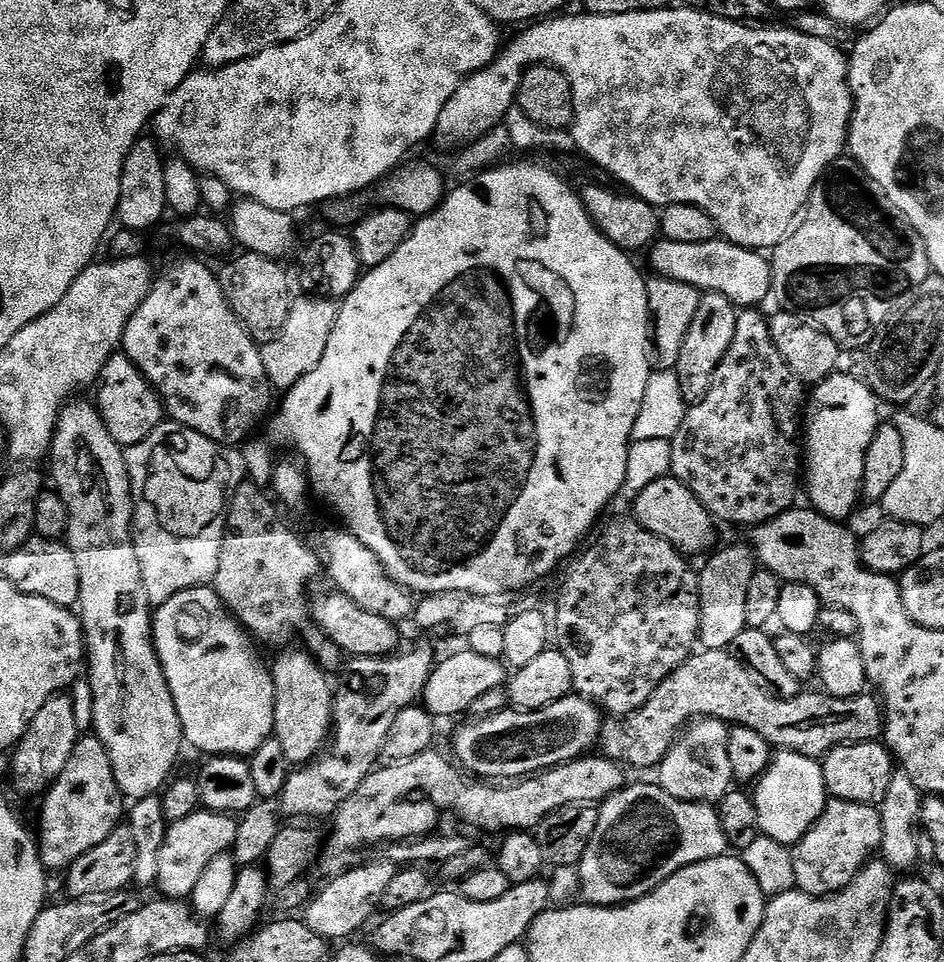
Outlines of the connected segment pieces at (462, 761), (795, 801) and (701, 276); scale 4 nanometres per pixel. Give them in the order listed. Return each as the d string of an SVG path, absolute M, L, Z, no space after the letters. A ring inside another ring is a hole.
M575 694L538 710L496 712L462 725L452 740L451 755L473 777L488 782L515 782L591 753L600 738L600 716L601 709L591 700Z
M777 751L768 763L768 769L754 785L754 799L761 833L773 844L791 846L798 843L810 826L822 818L822 810L830 799L823 763L797 752Z
M717 238L715 240L711 240L710 242L702 242L702 243L684 243L684 242L670 242L666 239L659 239L658 244L655 244L649 249L648 254L650 254L650 264L654 268L652 269L657 275L668 277L671 280L684 282L686 285L694 286L695 288L699 289L701 292L716 292L721 293L724 297L730 298L732 303L737 306L738 308L752 308L758 306L765 297L768 298L769 294L771 293L771 286L772 286L772 270L771 270L771 263L763 256L759 251L749 249L749 248L742 248L738 247L737 244L732 244L728 240L723 238Z

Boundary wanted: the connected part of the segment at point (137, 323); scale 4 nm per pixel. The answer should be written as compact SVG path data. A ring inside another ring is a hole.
M184 258L188 260L180 260L177 264L172 264L164 273L157 275L152 282L152 289L146 294L146 298L135 314L130 318L130 322L124 331L124 343L122 345L123 355L130 358L130 362L134 362L134 366L151 382L156 393L160 395L164 402L164 411L175 423L186 426L190 430L194 430L198 434L202 434L206 438L213 440L215 444L225 446L243 445L245 441L253 435L252 432L256 428L256 423L263 418L268 412L268 407L272 404L272 395L274 389L268 383L265 367L262 366L262 358L260 357L261 345L257 344L248 331L240 325L240 319L232 313L232 307L228 305L228 299L224 296L224 291L220 285L220 277L215 271L211 272L207 268L205 261L200 258Z

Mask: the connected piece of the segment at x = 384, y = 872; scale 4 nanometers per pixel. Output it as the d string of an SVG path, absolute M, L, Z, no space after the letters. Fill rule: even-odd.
M372 860L369 864L360 864L357 868L334 877L317 896L315 893L307 901L302 920L308 924L310 930L327 942L347 941L352 938L347 936L354 935L375 912L378 912L382 894L386 894L386 889L389 888L397 870L397 865L392 865L388 860Z

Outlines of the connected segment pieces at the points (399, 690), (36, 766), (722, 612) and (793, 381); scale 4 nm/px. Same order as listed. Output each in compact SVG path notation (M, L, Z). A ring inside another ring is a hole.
M420 644L417 648L406 648L390 656L379 656L378 658L362 656L347 661L348 669L346 669L346 664L340 685L337 683L334 688L330 743L326 751L316 759L309 760L299 770L289 771L286 786L280 791L278 797L280 811L285 817L311 818L316 821L322 819L323 816L325 818L335 816L342 802L346 802L346 798L350 798L350 794L354 794L354 790L358 790L358 786L366 782L369 774L376 771L381 763L380 755L382 746L386 742L386 734L390 734L390 726L394 726L394 718L398 718L402 710L413 707L421 699L434 667L430 645Z
M61 694L50 698L50 702L46 702L46 706L38 710L38 714L34 714L34 722L30 722L28 733L20 739L11 753L12 776L16 779L17 790L24 796L39 797L47 793L62 770L66 770L66 762L70 762L70 754L74 754L74 746L80 741L81 735L74 718L71 695Z
M732 544L721 552L713 551L707 557L708 565L699 569L700 577L700 639L707 651L722 652L731 649L734 638L748 627L746 622L746 586L756 573L758 561L749 545Z
M744 310L737 315L734 342L730 342L730 350L722 358L722 362L710 382L710 390L702 399L685 411L682 426L678 430L676 437L671 441L671 475L675 479L682 481L696 495L698 502L702 502L702 506L706 506L708 513L717 521L725 520L728 524L748 524L747 526L765 524L774 518L778 518L782 513L790 511L797 503L796 491L799 488L801 491L802 488L802 452L798 447L798 432L796 436L796 427L799 424L801 427L802 424L801 416L802 409L806 404L806 388L801 380L792 373L790 366L786 366L782 354L778 354L778 346L774 346L772 335L768 329L768 320L766 316L763 316L758 311L760 310Z

